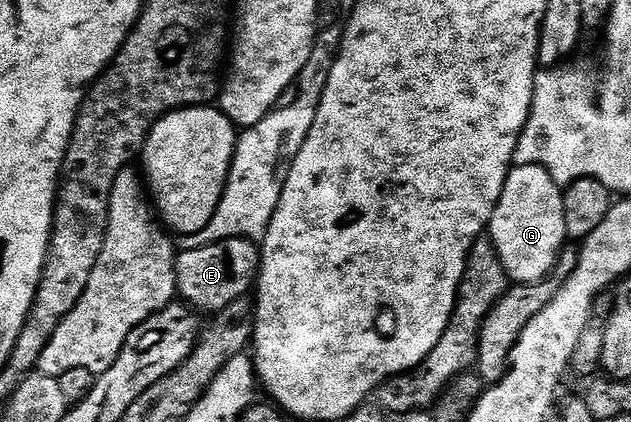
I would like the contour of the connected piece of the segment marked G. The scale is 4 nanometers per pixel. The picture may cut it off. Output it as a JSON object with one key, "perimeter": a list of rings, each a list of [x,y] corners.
{"perimeter":[[[536,163],[512,166],[491,218],[489,238],[512,284],[539,283],[552,274],[568,237],[563,191],[560,184],[552,181],[547,170]]]}

